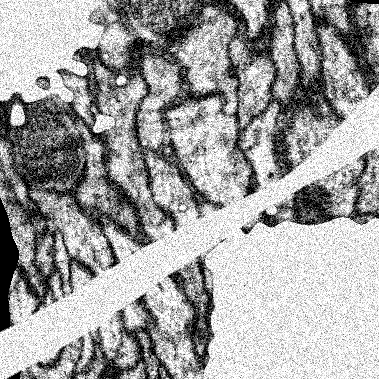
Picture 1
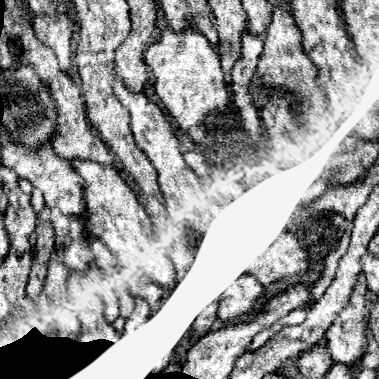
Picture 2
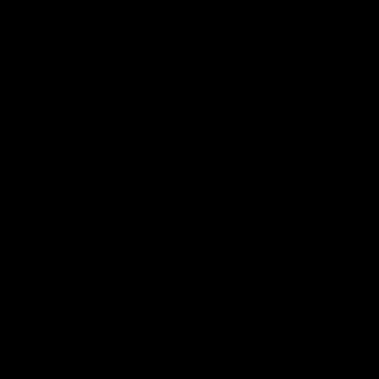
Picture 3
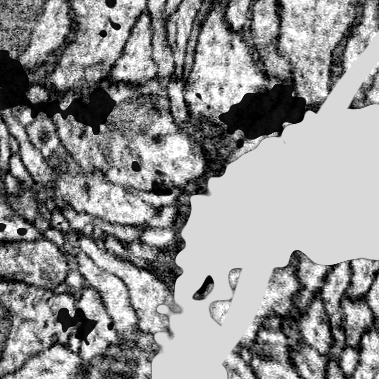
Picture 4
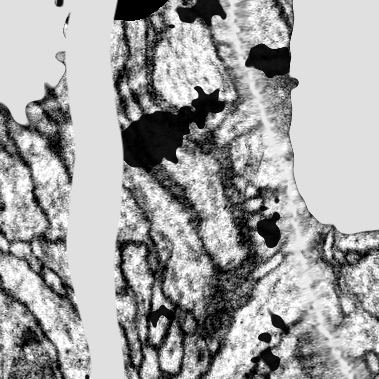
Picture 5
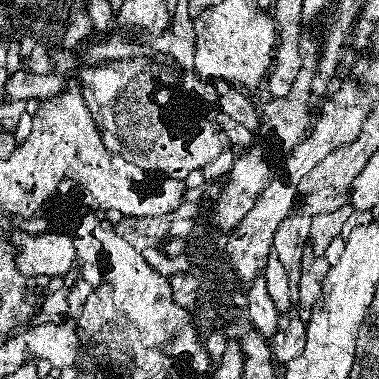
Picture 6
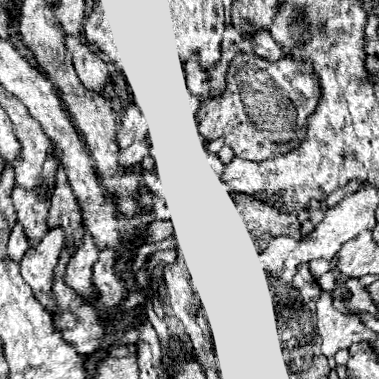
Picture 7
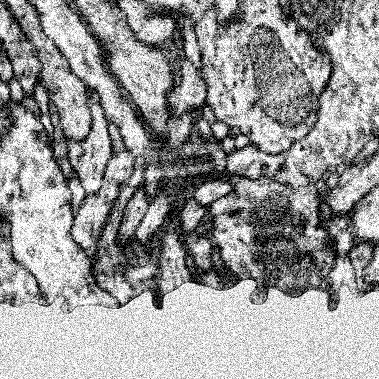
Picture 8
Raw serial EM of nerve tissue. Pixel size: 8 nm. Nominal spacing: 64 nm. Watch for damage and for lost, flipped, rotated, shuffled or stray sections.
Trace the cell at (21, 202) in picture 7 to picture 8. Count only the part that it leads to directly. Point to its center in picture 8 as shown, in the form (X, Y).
(89, 161)

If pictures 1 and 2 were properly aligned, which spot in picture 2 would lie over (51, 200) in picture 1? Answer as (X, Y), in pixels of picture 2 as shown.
(31, 169)

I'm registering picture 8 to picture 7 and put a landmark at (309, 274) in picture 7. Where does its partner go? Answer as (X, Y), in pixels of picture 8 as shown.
(326, 242)

